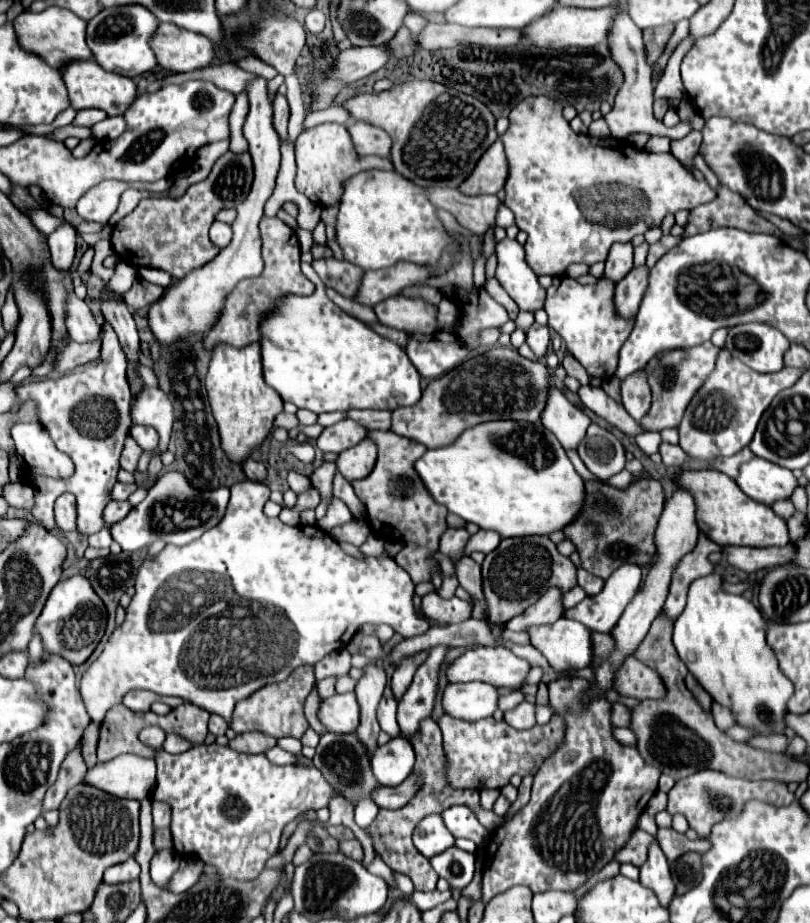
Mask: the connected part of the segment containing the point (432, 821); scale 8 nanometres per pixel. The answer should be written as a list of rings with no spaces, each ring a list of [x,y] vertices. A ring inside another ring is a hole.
[[[435,814],[435,816],[423,818],[417,824],[417,828],[413,832],[413,844],[423,856],[431,858],[431,856],[451,848],[455,844],[455,838],[443,824],[441,814]]]

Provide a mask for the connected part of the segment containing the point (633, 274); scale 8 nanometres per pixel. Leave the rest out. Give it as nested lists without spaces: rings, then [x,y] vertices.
[[[633,266],[633,270],[617,284],[615,288],[615,306],[623,318],[635,318],[639,304],[647,292],[647,276],[649,268]]]

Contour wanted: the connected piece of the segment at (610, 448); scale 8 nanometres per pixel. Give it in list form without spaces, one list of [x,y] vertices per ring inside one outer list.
[[[591,424],[579,444],[579,456],[585,466],[601,480],[609,480],[625,468],[625,450],[621,442],[605,428]]]

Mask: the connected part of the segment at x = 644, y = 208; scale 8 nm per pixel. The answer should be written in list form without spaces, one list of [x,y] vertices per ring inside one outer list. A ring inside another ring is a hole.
[[[529,96],[511,110],[509,128],[499,136],[509,164],[503,204],[515,214],[519,230],[529,234],[523,248],[525,260],[535,274],[559,276],[573,262],[585,262],[589,266],[603,262],[613,242],[631,242],[633,236],[659,226],[667,212],[691,210],[715,198],[715,190],[707,180],[695,180],[675,156],[639,150],[631,142],[613,136],[593,138],[575,134],[561,112],[563,106],[559,102],[547,96]]]

